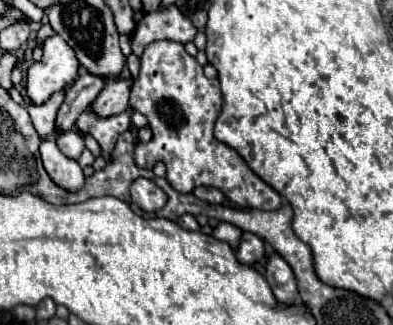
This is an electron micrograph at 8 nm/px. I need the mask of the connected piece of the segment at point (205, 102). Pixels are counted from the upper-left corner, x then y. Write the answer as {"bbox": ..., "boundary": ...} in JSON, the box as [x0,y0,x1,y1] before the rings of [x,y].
{"bbox":[76,41,280,211],"boundary":[[[152,41],[144,51],[152,51],[152,73],[138,75],[126,111],[112,117],[100,117],[94,111],[90,113],[88,107],[76,121],[80,131],[86,131],[98,141],[102,157],[106,161],[112,161],[116,135],[128,131],[132,113],[140,111],[148,119],[152,141],[140,143],[136,147],[138,167],[152,169],[156,161],[164,161],[166,179],[178,193],[192,193],[194,187],[206,185],[220,189],[238,207],[254,207],[266,211],[280,207],[280,195],[268,183],[264,183],[234,149],[220,141],[214,143],[214,121],[222,111],[222,91],[218,79],[208,79],[198,61],[188,55],[184,45],[178,41]]]}

